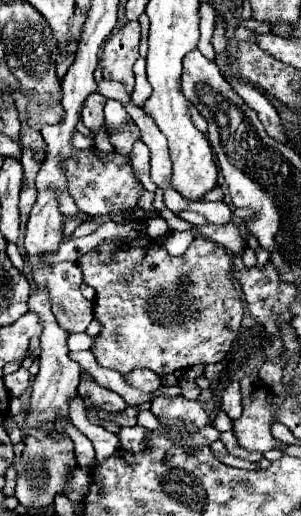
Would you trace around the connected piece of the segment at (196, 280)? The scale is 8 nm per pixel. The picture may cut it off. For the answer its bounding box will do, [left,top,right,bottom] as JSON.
[77,236,245,376]

